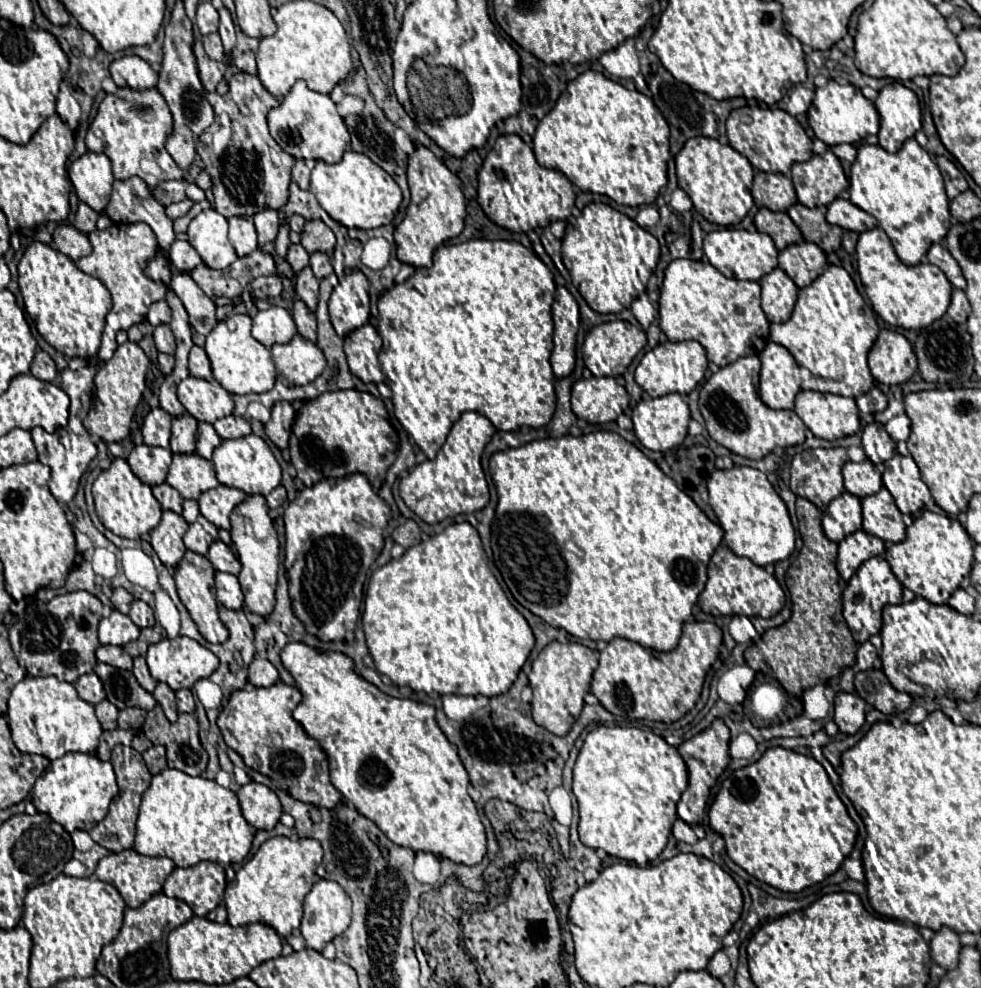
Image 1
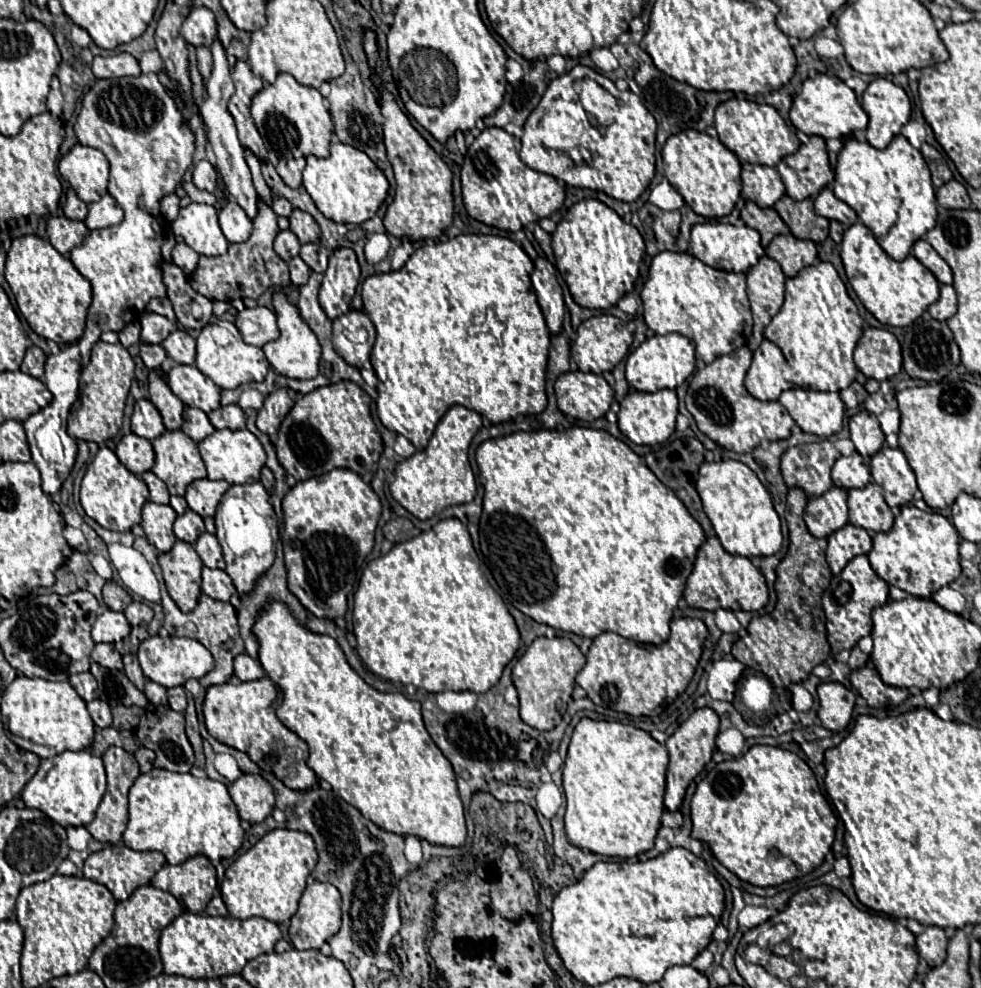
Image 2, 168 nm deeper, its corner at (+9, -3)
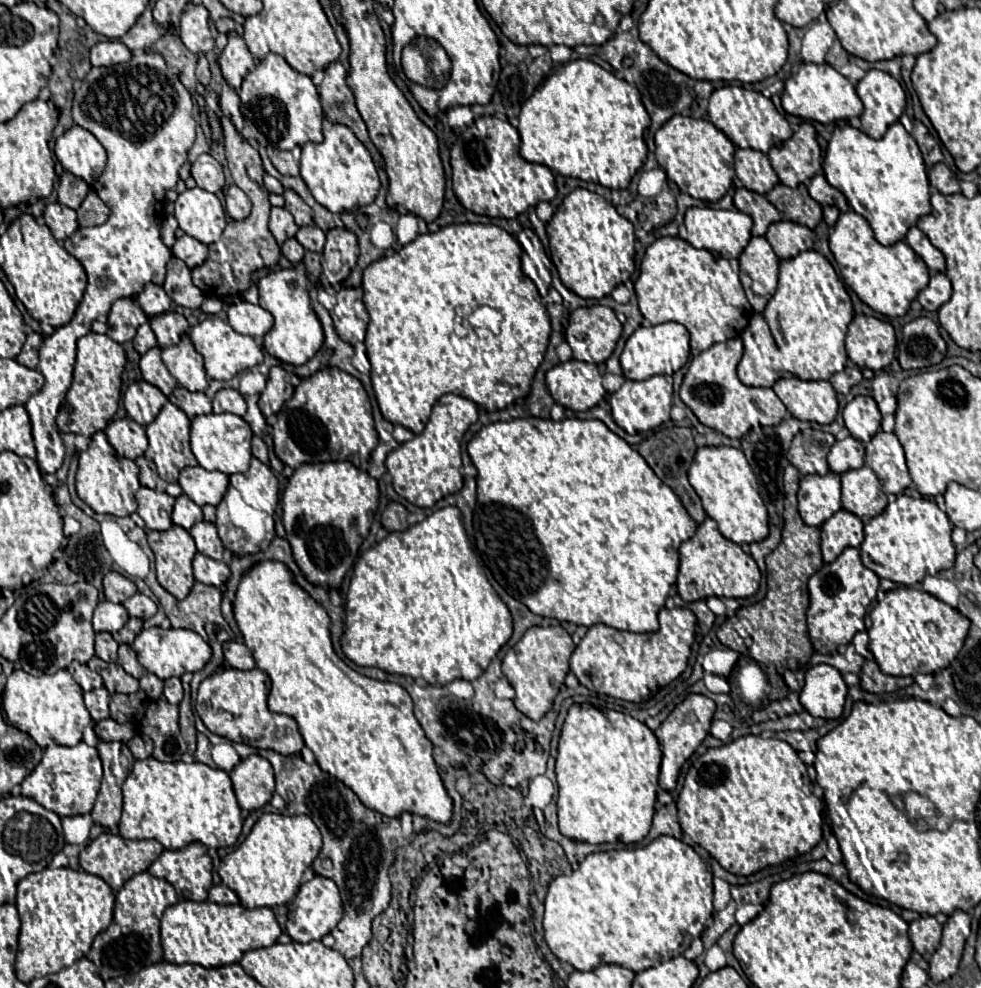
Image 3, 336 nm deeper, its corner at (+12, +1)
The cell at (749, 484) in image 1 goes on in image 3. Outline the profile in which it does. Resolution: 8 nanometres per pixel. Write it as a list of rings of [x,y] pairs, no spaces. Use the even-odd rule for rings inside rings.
[[[702,447],[688,469],[688,479],[698,493],[704,511],[718,523],[718,531],[738,545],[758,543],[770,535],[768,511],[758,493],[758,481],[742,451],[734,447]]]

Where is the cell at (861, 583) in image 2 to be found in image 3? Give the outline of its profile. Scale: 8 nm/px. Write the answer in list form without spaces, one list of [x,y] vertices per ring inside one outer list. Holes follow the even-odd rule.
[[[854,547],[844,549],[836,561],[824,563],[822,569],[808,581],[808,629],[814,649],[818,653],[836,653],[840,647],[848,645],[858,631],[864,631],[864,617],[876,599],[878,589],[880,577],[862,565],[860,551]]]

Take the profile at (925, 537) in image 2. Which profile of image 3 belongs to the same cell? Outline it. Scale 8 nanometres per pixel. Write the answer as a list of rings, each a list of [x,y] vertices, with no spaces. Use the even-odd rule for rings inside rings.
[[[896,495],[882,515],[866,521],[864,541],[860,545],[862,563],[882,579],[912,587],[928,575],[938,575],[940,571],[954,567],[956,549],[950,535],[952,523],[934,501]]]

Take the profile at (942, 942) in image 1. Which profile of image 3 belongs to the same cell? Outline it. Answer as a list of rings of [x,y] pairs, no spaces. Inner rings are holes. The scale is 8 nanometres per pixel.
[[[922,915],[910,923],[908,937],[920,955],[932,955],[942,939],[942,925],[934,917]]]

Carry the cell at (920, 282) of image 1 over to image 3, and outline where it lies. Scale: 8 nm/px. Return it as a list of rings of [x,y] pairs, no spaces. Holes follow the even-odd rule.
[[[854,211],[840,215],[830,235],[830,249],[834,253],[834,259],[840,267],[840,273],[846,285],[866,305],[870,305],[876,313],[882,313],[886,317],[906,315],[906,311],[910,309],[910,303],[916,299],[916,295],[922,289],[926,289],[930,281],[930,271],[926,263],[904,241],[898,241],[890,247],[880,245],[868,221]]]

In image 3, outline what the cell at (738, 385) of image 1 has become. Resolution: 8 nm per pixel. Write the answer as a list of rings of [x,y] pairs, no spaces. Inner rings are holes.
[[[740,337],[730,339],[728,343],[714,343],[690,361],[680,387],[680,399],[692,409],[698,421],[732,439],[742,439],[750,431],[750,426],[752,428],[752,423],[758,422],[763,427],[775,426],[788,415],[784,403],[772,389],[748,387],[738,379],[736,365],[742,359],[742,353],[744,345]]]

